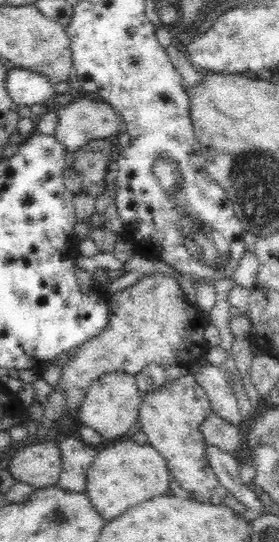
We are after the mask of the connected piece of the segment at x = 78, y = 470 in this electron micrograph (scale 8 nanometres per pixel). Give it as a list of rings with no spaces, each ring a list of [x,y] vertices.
[[[75,436],[57,438],[56,443],[61,451],[61,472],[56,486],[68,492],[85,493],[87,471],[97,450]]]

